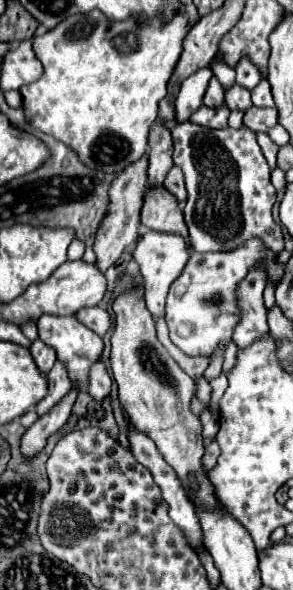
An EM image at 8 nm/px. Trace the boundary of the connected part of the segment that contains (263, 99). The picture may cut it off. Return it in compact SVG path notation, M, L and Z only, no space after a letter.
M266 79L252 89L252 103L254 103L256 107L274 107L272 91L270 91L270 85L268 85Z

